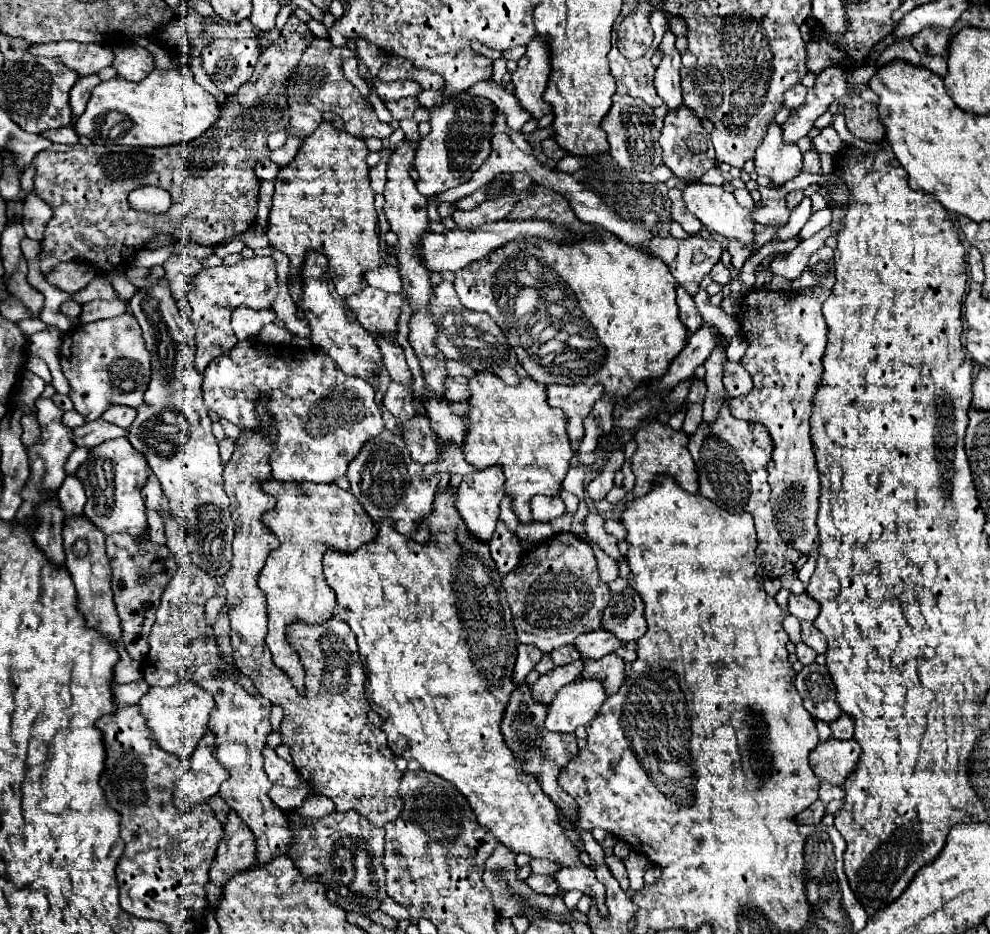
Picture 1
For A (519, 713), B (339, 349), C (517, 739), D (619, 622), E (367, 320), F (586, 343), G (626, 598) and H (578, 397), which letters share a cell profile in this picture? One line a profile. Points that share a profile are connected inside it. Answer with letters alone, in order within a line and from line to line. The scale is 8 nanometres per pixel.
A C
B
D G
E
F
H

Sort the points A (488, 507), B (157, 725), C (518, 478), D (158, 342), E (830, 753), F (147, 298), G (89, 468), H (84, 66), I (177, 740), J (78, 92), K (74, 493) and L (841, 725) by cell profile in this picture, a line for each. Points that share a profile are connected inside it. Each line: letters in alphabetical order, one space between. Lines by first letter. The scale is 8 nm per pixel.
A
B I
C
D F
E
G
H
J
K
L

